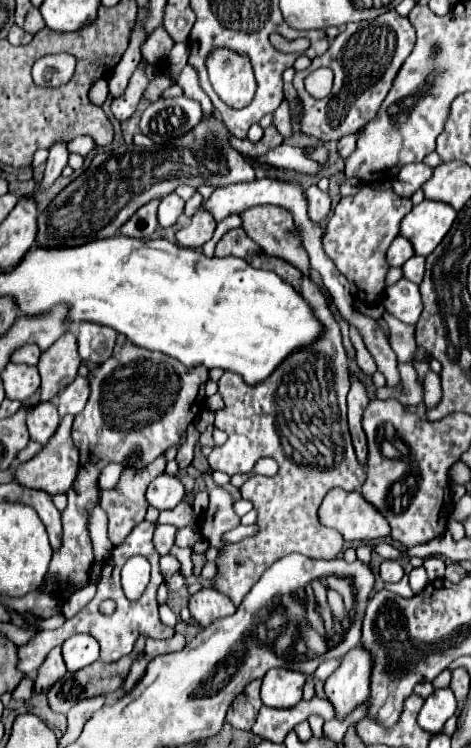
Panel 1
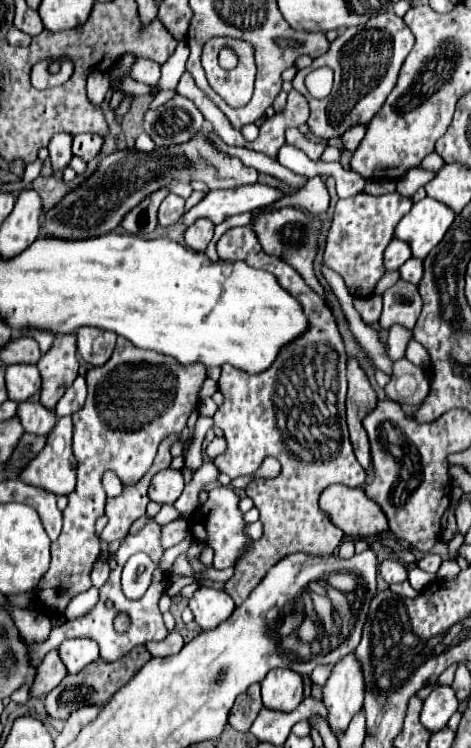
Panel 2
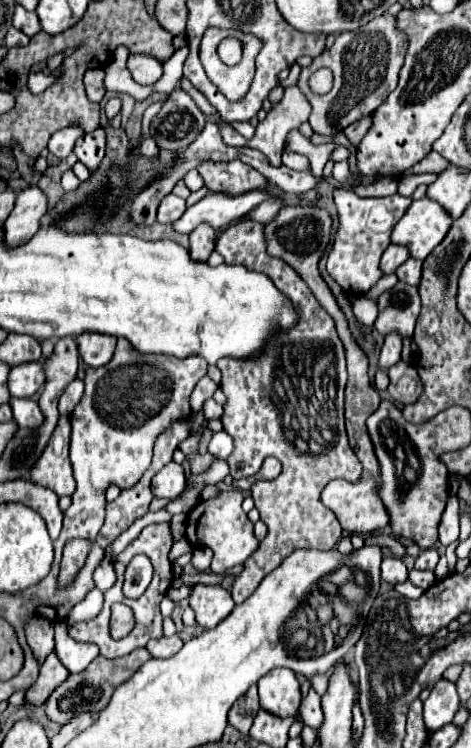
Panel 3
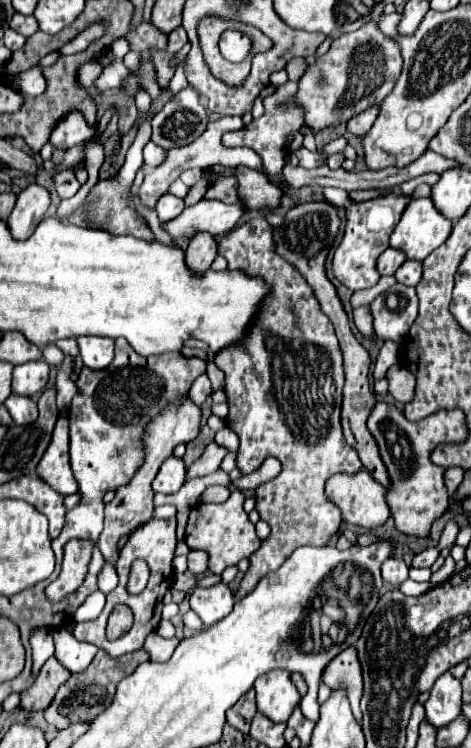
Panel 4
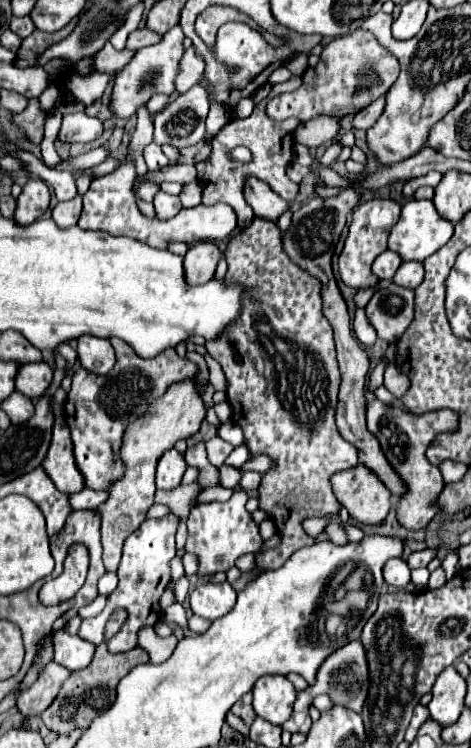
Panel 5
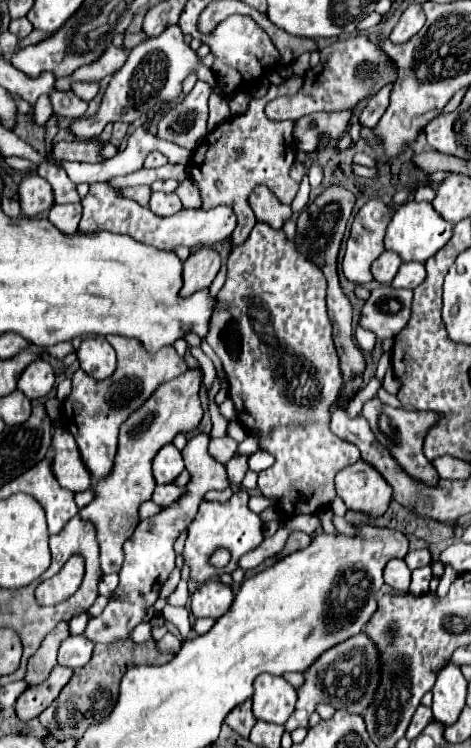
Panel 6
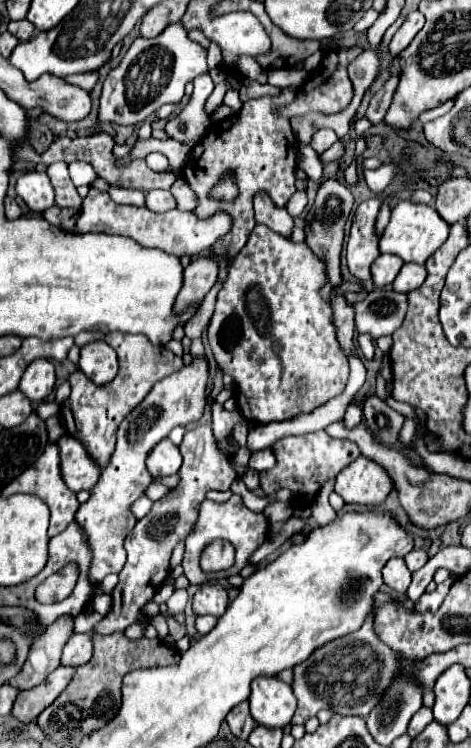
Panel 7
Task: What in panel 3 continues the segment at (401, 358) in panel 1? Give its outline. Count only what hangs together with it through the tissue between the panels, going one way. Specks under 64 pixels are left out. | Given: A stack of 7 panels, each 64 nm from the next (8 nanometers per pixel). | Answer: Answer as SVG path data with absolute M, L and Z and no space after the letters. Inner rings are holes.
M390 332L380 352L380 368L386 370L392 364L396 364L400 360L400 354L402 354L402 336L398 336L398 332Z

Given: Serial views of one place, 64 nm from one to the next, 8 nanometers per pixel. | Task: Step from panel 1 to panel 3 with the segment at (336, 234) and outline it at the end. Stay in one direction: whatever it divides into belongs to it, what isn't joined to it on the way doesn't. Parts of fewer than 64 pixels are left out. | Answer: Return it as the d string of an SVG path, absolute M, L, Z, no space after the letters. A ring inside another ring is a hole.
M336 190L334 202L338 208L338 228L328 252L326 270L348 294L362 296L384 276L380 270L380 256L390 244L392 228L406 214L412 198L400 194L386 198L360 198L348 190Z

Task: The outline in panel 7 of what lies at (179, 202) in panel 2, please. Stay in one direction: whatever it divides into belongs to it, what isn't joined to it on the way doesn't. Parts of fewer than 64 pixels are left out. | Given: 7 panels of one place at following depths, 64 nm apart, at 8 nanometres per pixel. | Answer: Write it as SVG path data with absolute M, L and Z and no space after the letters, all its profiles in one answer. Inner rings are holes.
M150 190L146 194L146 206L154 212L168 212L176 208L176 198L168 190Z

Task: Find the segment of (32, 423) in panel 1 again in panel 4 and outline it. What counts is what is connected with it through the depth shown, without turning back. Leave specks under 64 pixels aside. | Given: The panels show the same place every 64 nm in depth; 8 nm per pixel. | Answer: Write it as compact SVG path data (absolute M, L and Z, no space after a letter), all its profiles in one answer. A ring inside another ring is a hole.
M12 394L12 396L6 400L6 408L8 408L8 412L12 414L14 424L18 424L18 426L32 424L32 422L38 418L36 402L34 402L32 398L28 398L28 396L16 396L16 394Z

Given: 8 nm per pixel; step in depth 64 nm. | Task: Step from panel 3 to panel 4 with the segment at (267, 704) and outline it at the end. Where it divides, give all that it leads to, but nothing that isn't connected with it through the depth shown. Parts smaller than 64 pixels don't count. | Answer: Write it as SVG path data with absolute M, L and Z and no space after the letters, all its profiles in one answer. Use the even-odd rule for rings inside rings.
M272 670L262 674L256 684L258 712L274 722L286 722L300 702L300 694L286 670Z

